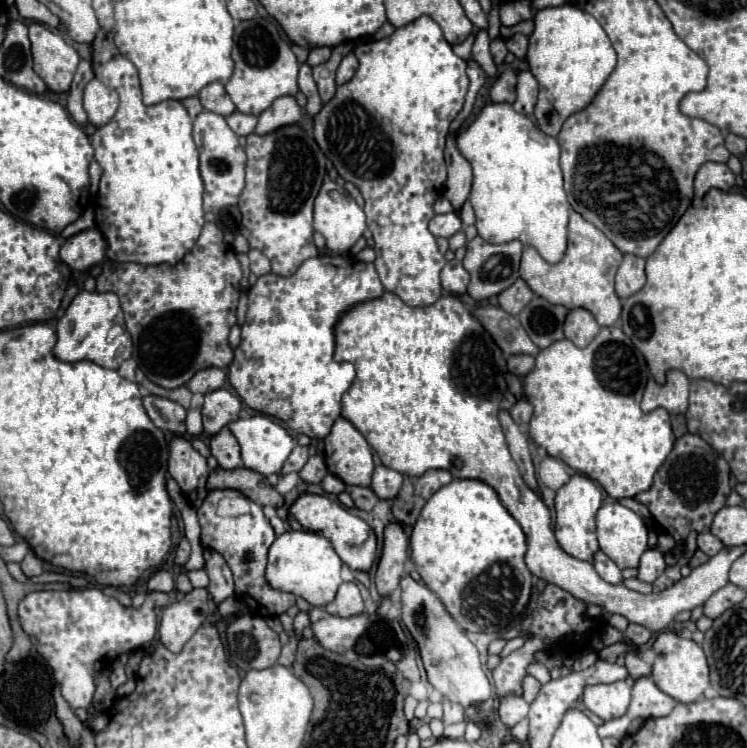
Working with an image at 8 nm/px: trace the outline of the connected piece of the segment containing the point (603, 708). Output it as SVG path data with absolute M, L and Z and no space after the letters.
M624 680L612 684L586 686L582 702L602 720L620 718L626 714L630 704L630 686Z

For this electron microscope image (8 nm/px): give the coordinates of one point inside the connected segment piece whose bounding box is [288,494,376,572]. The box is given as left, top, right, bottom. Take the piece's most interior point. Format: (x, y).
(353, 539)

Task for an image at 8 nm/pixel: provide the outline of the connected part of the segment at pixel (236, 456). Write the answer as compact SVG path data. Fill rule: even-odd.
M222 428L210 442L210 452L224 470L234 470L242 466L240 446L228 428Z

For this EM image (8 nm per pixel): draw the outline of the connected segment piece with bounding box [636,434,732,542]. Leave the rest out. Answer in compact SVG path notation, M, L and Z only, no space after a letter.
M684 434L674 442L674 448L658 470L652 488L638 494L636 500L650 510L656 524L664 532L672 534L674 540L680 542L692 530L708 532L714 514L726 504L730 492L730 470L726 460L714 452L714 448L710 448L710 444L706 444L700 436Z

